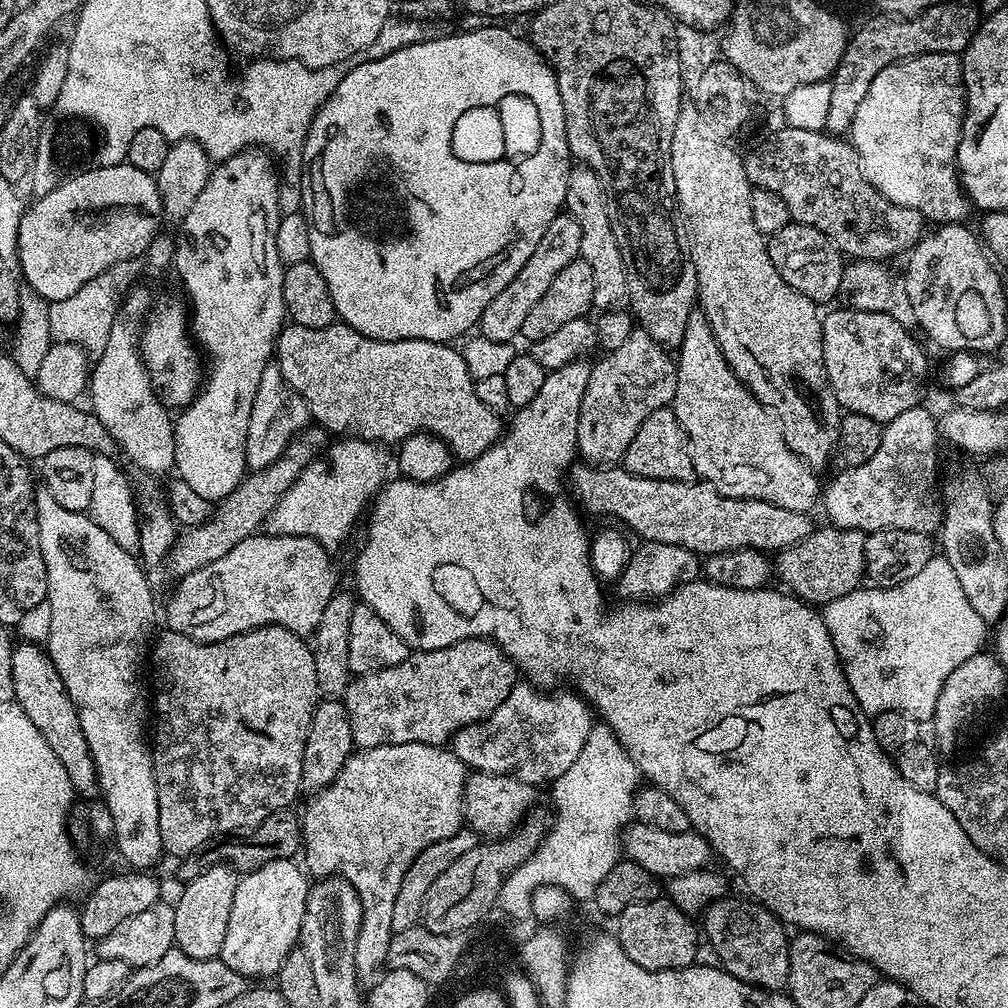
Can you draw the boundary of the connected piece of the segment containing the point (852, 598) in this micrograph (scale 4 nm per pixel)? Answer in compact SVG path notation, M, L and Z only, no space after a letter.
M940 554L933 555L932 560L926 562L926 566L922 566L922 570L918 570L918 574L914 574L914 578L910 578L898 586L893 588L861 586L855 588L850 594L842 594L842 598L834 598L834 602L823 605L822 615L826 630L830 634L830 642L834 642L834 650L840 659L846 682L850 686L860 709L869 714L898 710L915 720L931 721L934 710L938 706L938 694L942 694L942 686L946 682L946 678L950 678L950 674L954 674L954 670L958 670L958 666L962 666L962 662L966 662L966 658L975 656L985 647L984 628L986 628L986 621L978 618L978 614L974 614L974 606L970 606L970 602L962 590L962 582L958 582L958 578L954 574L954 566L950 566L950 562Z

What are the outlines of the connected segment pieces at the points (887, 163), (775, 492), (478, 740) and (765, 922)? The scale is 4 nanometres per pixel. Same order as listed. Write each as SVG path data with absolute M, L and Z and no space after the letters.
M924 52L920 56L911 56L908 60L899 61L882 69L874 78L874 82L870 82L870 90L866 90L866 98L862 98L862 106L858 106L858 114L854 118L850 133L850 143L860 155L860 163L864 165L864 176L870 182L870 186L877 188L890 202L910 210L918 210L925 221L932 223L933 220L933 225L961 223L965 219L963 216L967 214L968 208L970 209L970 201L960 183L960 169L956 166L965 107L964 62L955 52Z
M693 310L690 314L686 322L684 341L680 343L675 362L676 389L670 407L682 430L686 430L688 435L696 476L703 483L717 488L723 496L733 496L739 500L765 500L774 506L786 506L786 510L811 513L815 504L817 507L818 493L822 488L822 484L816 481L817 473L801 456L794 454L794 450L790 450L779 420L736 377L703 312Z
M520 682L510 690L506 702L494 710L492 716L479 720L476 724L458 730L450 741L450 751L469 769L477 772L494 772L497 776L515 776L516 779L533 786L547 785L556 780L570 766L574 766L574 758L582 754L582 746L586 746L586 738L594 726L594 713L587 700L575 691L553 691L551 694L536 696L537 689L531 683Z
M725 898L709 904L702 913L702 932L707 943L717 951L719 967L734 978L762 988L766 992L787 989L790 958L788 957L789 933L785 925L763 904L751 899L731 900Z

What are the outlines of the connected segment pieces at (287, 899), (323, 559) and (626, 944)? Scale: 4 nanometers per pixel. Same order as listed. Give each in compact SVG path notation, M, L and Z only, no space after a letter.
M285 858L267 863L237 881L229 925L226 926L226 937L219 955L230 970L245 978L272 978L277 975L286 954L292 952L299 941L310 887L306 878L307 873L297 861Z
M257 534L238 542L228 554L215 559L200 570L179 577L176 589L168 600L167 627L199 644L222 642L267 624L277 624L294 634L307 637L316 631L318 618L326 610L326 602L338 591L336 568L332 565L329 549L323 548L309 536L270 536Z
M667 898L638 902L634 906L626 906L615 921L614 935L620 941L622 950L630 958L630 962L638 962L651 972L670 970L671 968L690 968L695 965L695 951L702 943L701 933L692 925L693 917L683 912Z

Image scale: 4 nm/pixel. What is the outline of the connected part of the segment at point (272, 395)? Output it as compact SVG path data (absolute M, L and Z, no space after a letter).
M269 362L262 370L262 382L254 394L254 406L250 410L250 422L246 426L244 462L249 469L259 470L278 460L291 440L309 427L308 404L282 378L280 367Z

